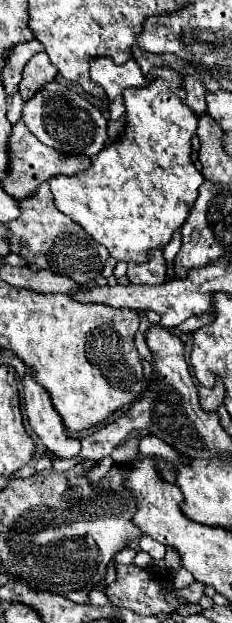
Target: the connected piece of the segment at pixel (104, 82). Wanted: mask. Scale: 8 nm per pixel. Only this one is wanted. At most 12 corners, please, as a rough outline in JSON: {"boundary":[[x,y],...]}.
{"boundary":[[135,60],[91,62],[91,80],[107,94],[113,118],[125,112],[123,90],[143,86]]}

